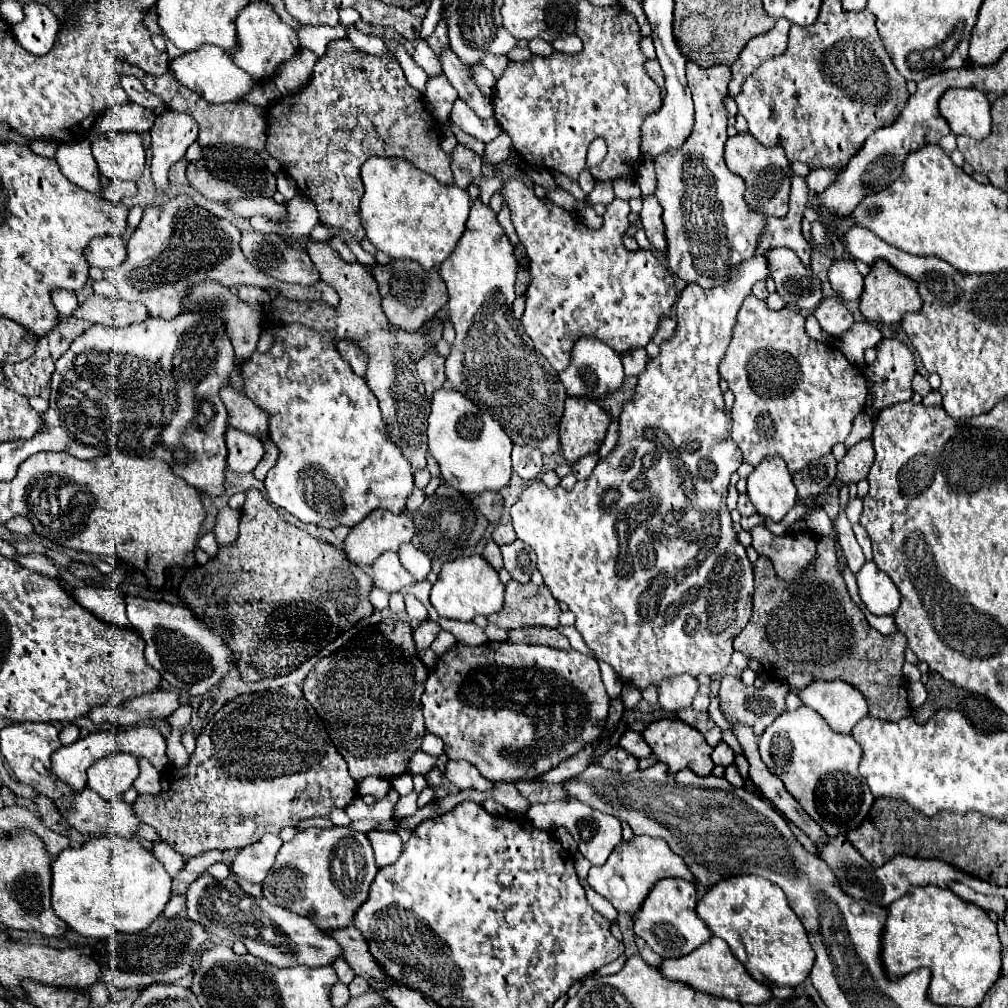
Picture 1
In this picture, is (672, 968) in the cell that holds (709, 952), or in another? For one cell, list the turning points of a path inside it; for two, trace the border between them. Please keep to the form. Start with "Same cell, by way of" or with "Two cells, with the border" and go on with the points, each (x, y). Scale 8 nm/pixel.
Same cell, by way of (691, 963)

